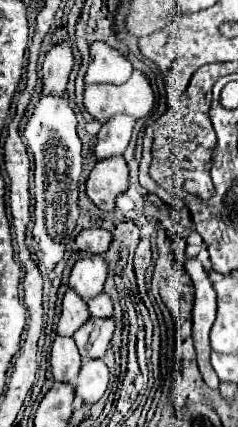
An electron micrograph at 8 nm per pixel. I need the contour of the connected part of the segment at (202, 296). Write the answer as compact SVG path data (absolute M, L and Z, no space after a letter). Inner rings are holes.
M188 259L186 271L196 289L196 299L194 299L194 309L192 309L192 319L194 319L192 337L194 337L194 347L198 355L198 367L206 385L212 389L218 389L220 379L210 365L210 337L208 337L212 323L216 319L216 291L198 259Z

